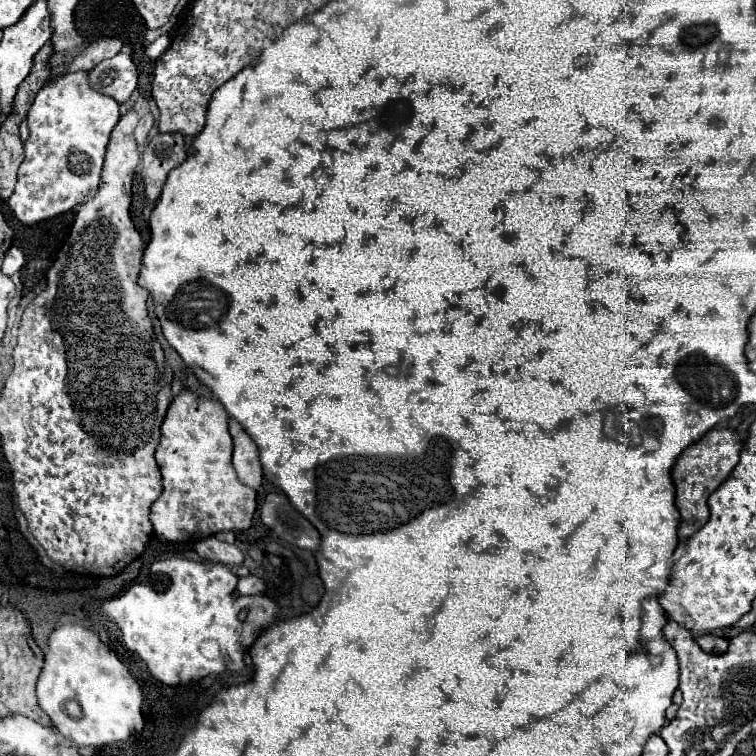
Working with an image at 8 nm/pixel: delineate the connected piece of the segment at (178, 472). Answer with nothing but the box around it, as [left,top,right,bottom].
[151,392,257,542]

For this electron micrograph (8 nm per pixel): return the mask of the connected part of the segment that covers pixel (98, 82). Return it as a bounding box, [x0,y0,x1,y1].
[89,52,137,102]

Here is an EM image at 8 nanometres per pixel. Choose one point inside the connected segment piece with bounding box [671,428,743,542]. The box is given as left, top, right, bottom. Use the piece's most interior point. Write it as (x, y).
(700, 469)

